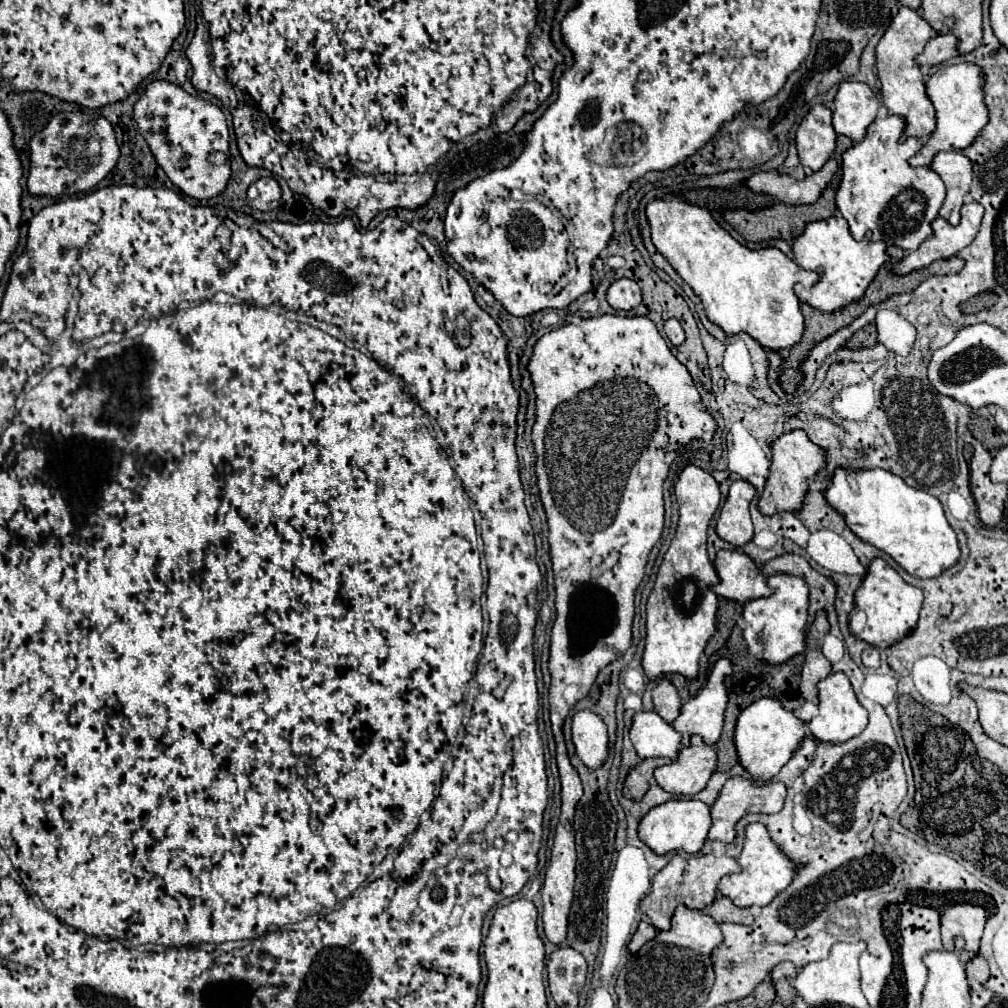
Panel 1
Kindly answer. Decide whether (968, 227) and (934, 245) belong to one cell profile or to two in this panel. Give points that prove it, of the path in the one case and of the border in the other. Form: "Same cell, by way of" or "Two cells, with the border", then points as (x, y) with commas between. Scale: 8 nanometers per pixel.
Same cell, by way of (952, 244)

